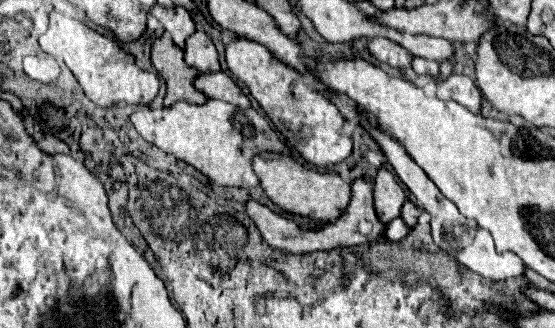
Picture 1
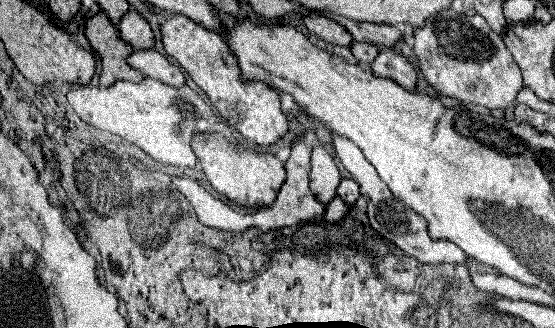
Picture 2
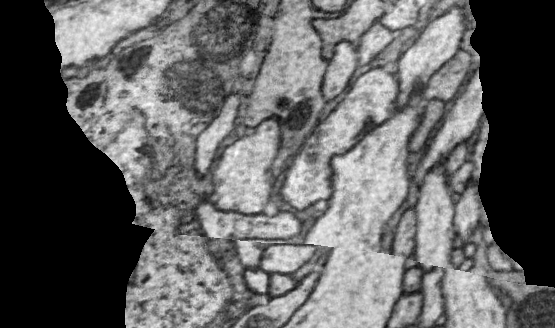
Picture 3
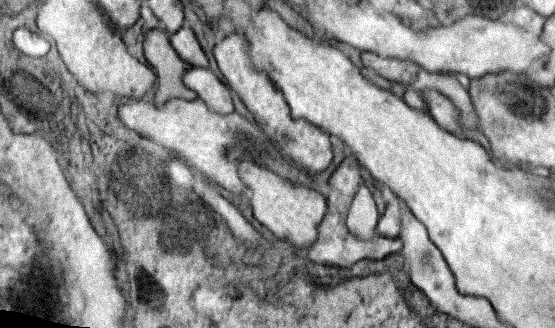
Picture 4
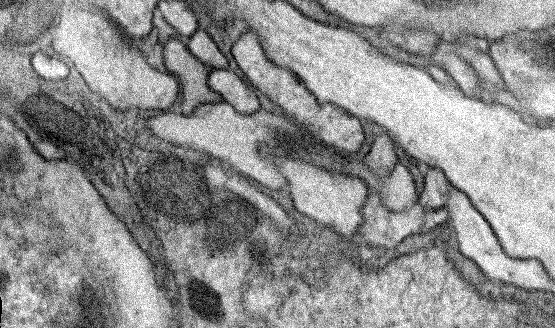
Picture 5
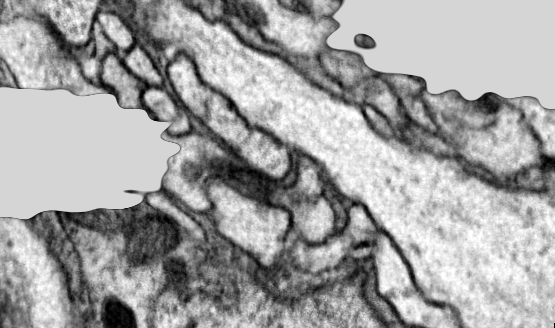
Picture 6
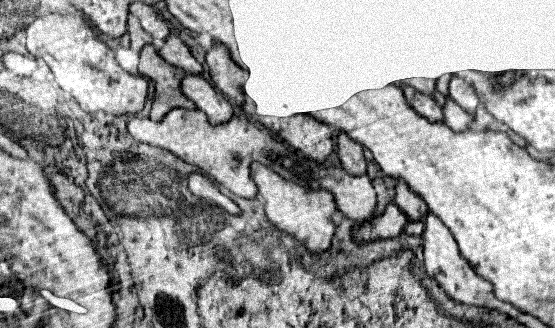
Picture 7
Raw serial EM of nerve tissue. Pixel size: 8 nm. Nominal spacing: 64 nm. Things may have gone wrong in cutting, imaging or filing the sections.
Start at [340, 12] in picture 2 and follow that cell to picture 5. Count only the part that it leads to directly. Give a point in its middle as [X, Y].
[503, 7]

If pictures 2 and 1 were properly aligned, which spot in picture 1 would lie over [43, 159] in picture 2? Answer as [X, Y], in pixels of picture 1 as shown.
[109, 182]

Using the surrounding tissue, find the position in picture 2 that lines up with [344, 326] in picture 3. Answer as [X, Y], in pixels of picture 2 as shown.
[401, 129]

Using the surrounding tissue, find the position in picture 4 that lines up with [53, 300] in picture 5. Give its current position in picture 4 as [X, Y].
[2, 273]

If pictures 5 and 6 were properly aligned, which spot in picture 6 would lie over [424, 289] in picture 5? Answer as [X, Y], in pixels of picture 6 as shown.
[336, 324]

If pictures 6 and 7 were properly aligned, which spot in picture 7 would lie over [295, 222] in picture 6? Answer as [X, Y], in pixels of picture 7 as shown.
[339, 204]

